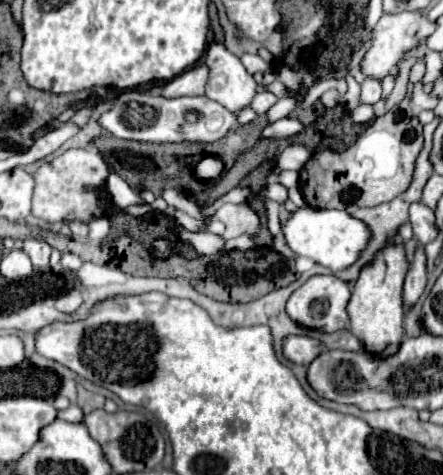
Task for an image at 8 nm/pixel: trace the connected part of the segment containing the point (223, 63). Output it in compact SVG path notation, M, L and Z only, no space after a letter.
M210 42L206 50L206 64L210 68L206 84L206 96L210 100L220 102L230 112L250 104L256 94L256 80L246 72L240 58L236 58L224 44Z

